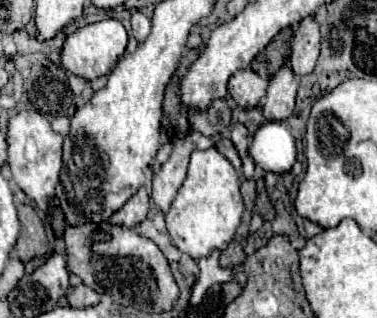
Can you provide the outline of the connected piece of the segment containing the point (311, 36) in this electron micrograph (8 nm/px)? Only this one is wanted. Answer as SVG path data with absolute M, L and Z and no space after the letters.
M304 18L300 22L300 28L296 30L290 46L292 46L290 64L294 74L298 78L312 74L320 54L320 30L314 18Z

